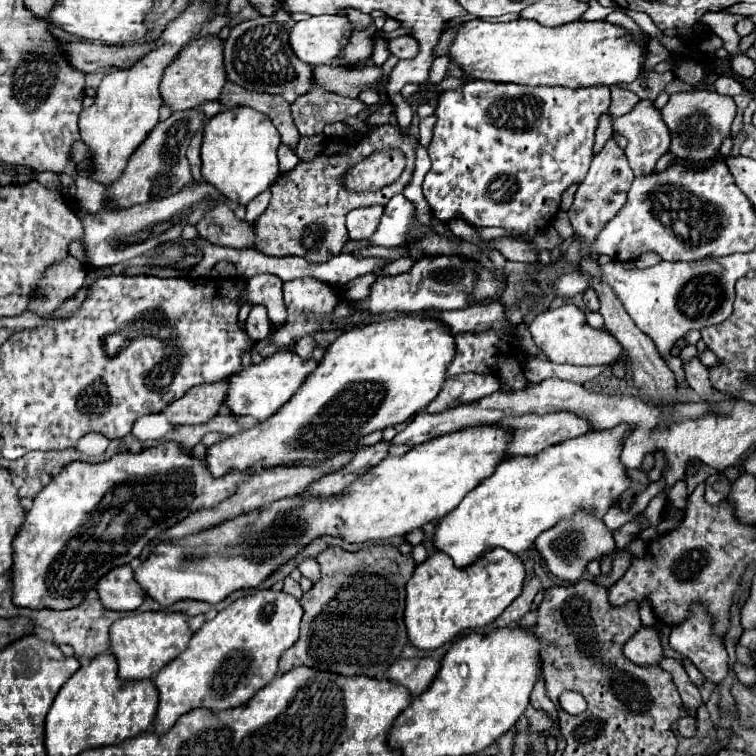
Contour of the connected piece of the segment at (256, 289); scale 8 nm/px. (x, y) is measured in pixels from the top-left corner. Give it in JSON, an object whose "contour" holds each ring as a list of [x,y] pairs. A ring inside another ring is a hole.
{"contour":[[[261,274],[255,276],[253,280],[247,282],[247,292],[243,296],[243,302],[257,306],[263,304],[269,312],[269,320],[273,322],[273,326],[279,326],[279,322],[285,322],[285,308],[279,302],[281,296],[281,280],[277,280],[277,276],[269,276],[269,274]]]}

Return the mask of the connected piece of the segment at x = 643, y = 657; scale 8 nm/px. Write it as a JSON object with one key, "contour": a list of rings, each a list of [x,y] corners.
{"contour":[[[643,626],[637,636],[631,636],[625,642],[623,654],[635,664],[657,664],[659,658],[663,658],[663,648],[657,630]]]}

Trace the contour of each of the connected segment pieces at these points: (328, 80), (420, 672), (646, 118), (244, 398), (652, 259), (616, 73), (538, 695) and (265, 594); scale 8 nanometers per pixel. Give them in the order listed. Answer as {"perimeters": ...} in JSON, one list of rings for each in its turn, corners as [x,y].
{"perimeters":[[[[389,56],[383,68],[363,66],[363,68],[341,68],[341,66],[317,66],[313,68],[313,80],[319,88],[335,92],[339,96],[357,98],[365,86],[377,88],[379,80],[387,84],[387,76],[395,66],[395,58]]],[[[411,658],[411,660],[397,660],[385,672],[385,678],[401,684],[409,690],[413,698],[417,698],[425,688],[431,684],[433,676],[439,670],[439,662],[433,658]]],[[[639,100],[629,114],[621,118],[613,118],[613,134],[623,134],[627,138],[625,156],[635,176],[651,174],[655,168],[655,162],[669,150],[669,130],[651,100]]],[[[279,350],[265,358],[259,364],[251,364],[227,378],[227,392],[225,392],[225,406],[233,416],[253,416],[257,420],[265,420],[273,416],[303,384],[305,376],[315,370],[315,360],[299,358],[295,352]]],[[[645,252],[645,254],[641,254],[637,260],[635,260],[635,266],[637,268],[649,268],[649,266],[653,266],[653,264],[659,264],[661,262],[661,256],[659,254],[655,254],[655,252]]],[[[475,18],[455,26],[455,38],[447,56],[475,80],[525,86],[563,86],[577,90],[599,84],[629,84],[637,80],[643,50],[625,28],[609,22],[577,20],[545,28],[533,20],[489,22]]],[[[543,672],[539,674],[539,680],[537,680],[537,684],[535,684],[533,692],[531,692],[531,704],[533,704],[535,708],[547,710],[547,712],[553,716],[553,720],[557,720],[557,708],[555,708],[555,704],[549,700],[549,696],[547,696],[547,692],[545,692]]],[[[257,590],[255,594],[235,600],[213,620],[205,622],[191,636],[187,650],[153,678],[159,692],[153,730],[165,734],[179,716],[195,708],[219,712],[251,700],[257,690],[275,678],[279,656],[297,642],[301,616],[303,608],[291,594]]]]}

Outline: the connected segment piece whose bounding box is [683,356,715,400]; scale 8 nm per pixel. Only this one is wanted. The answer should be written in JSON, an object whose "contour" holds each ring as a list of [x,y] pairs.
{"contour":[[[691,358],[689,362],[683,362],[683,370],[685,370],[685,378],[689,380],[689,386],[703,398],[703,400],[711,400],[713,396],[713,386],[709,384],[709,370],[699,362],[699,358]]]}

